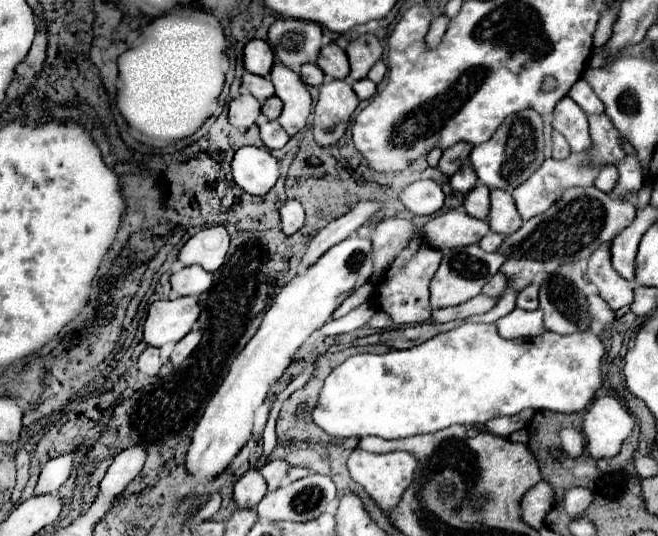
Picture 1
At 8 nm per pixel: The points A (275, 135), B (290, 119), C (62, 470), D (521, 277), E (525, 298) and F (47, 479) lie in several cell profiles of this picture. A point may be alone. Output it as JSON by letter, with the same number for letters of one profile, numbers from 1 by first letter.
{"A":1,"B":2,"C":3,"D":4,"E":5,"F":3}

